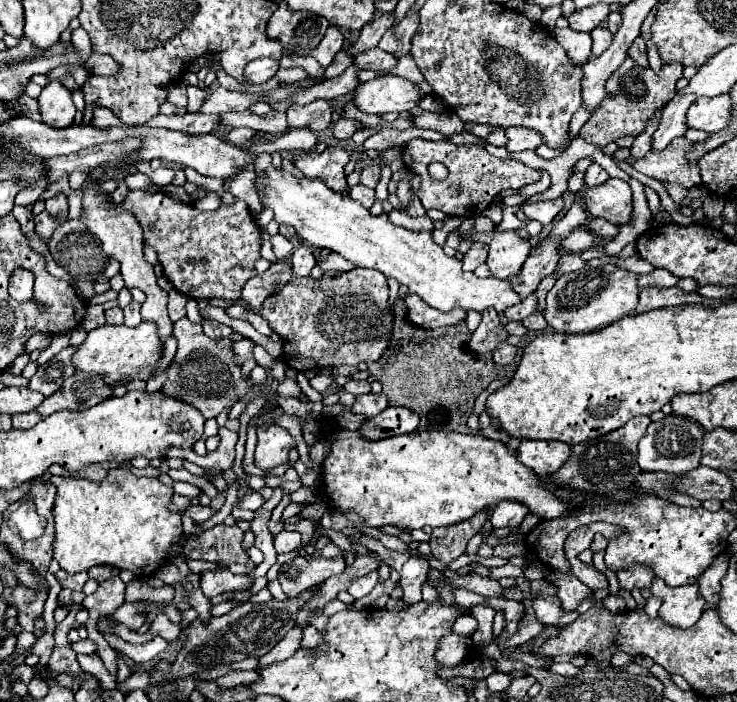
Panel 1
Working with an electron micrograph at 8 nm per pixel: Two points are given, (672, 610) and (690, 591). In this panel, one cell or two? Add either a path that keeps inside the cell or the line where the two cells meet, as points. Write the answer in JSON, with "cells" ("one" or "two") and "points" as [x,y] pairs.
{"cells":"one","points":[[674,610]]}

